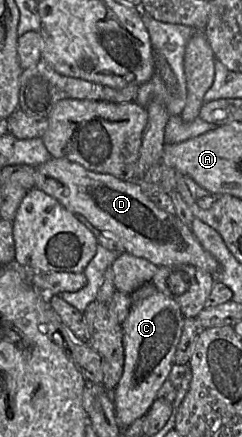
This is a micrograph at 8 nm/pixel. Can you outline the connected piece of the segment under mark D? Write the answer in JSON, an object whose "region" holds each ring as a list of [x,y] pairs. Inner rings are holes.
{"region":[[[51,158],[35,167],[35,188],[54,197],[69,212],[84,216],[101,234],[115,237],[123,246],[124,252],[144,258],[156,266],[189,264],[210,274],[217,275],[218,261],[205,250],[191,229],[175,214],[159,209],[133,181],[123,181],[111,174],[89,171],[80,164],[63,158]]]}

